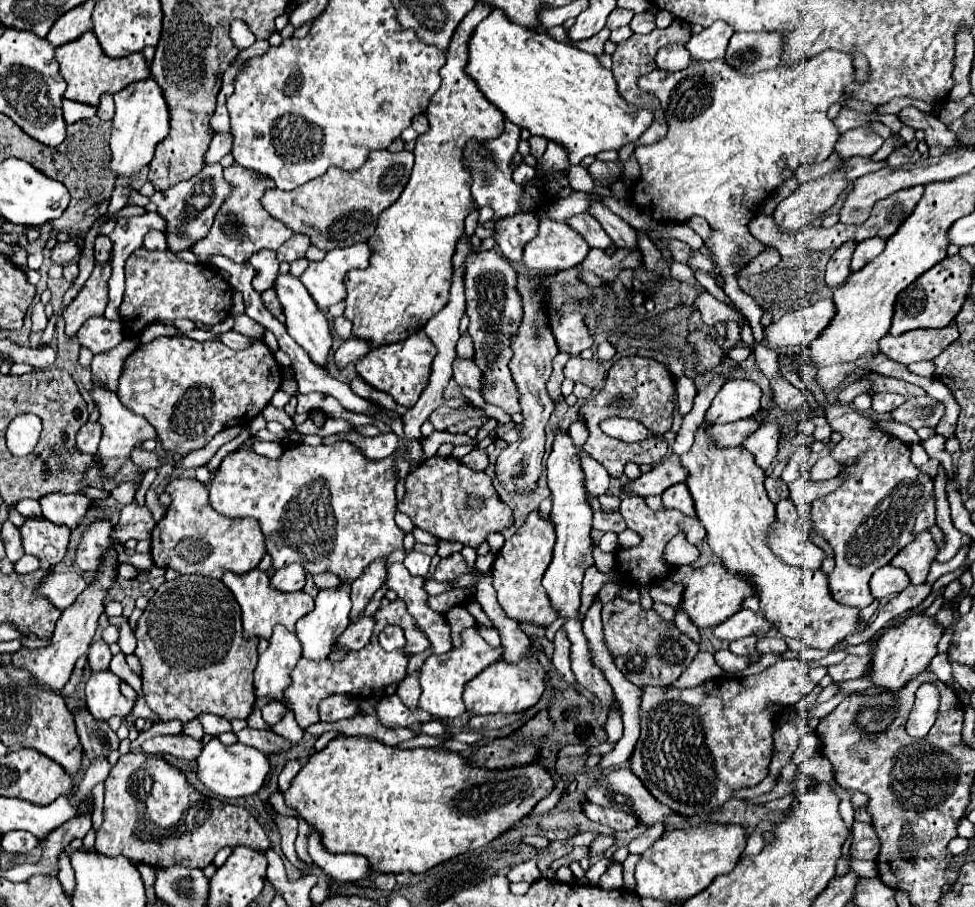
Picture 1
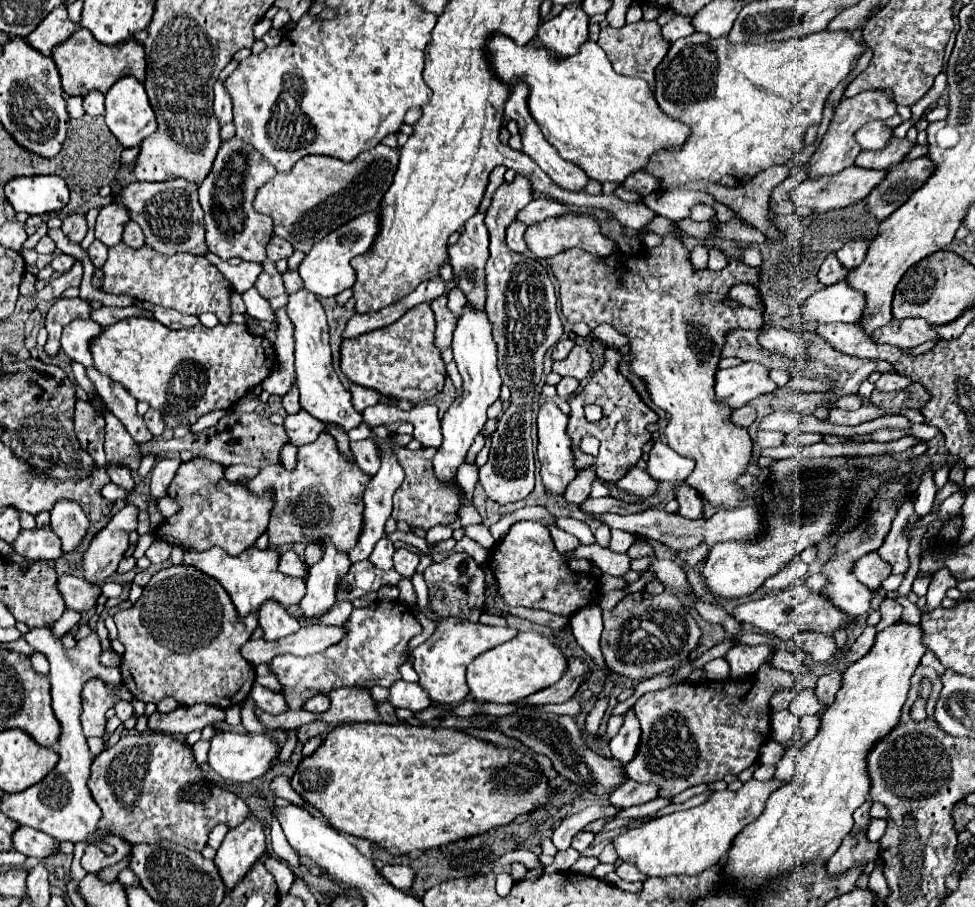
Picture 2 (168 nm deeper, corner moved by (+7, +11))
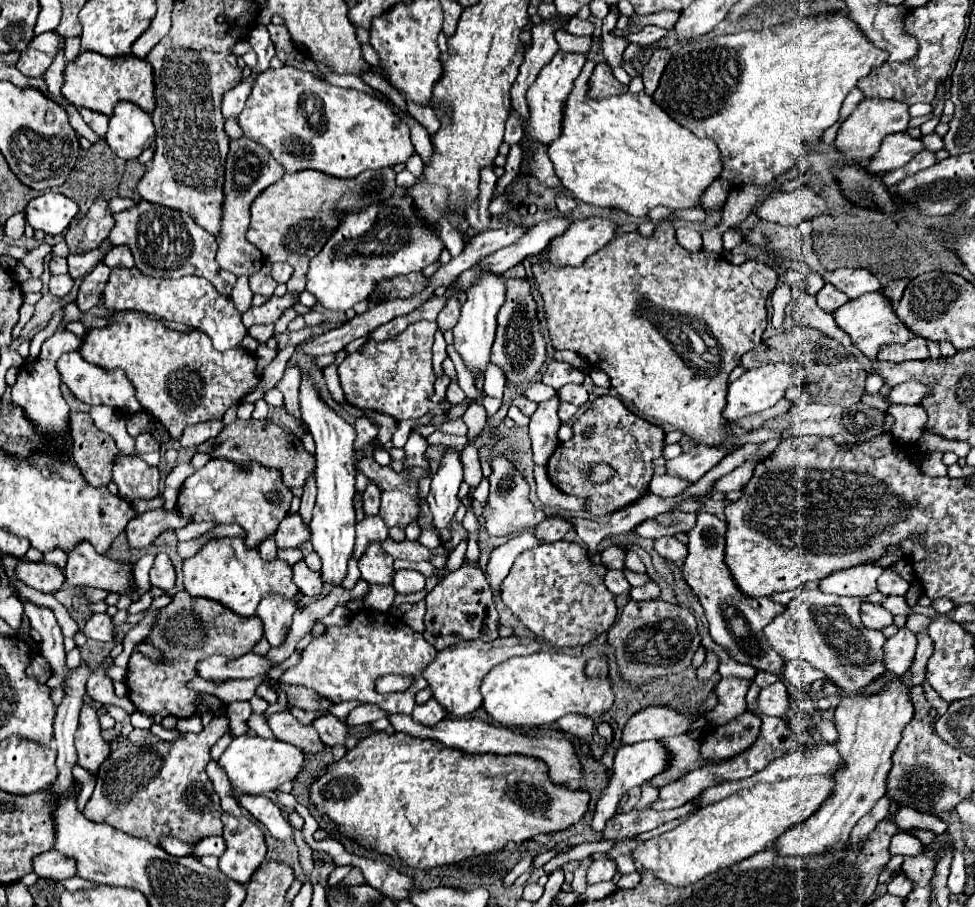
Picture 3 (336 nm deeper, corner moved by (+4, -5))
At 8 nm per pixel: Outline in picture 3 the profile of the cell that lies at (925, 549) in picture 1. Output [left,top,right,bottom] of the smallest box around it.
[878,568,910,596]

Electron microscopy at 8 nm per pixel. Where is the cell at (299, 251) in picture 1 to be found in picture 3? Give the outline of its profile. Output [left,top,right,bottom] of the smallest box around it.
[272,262,294,284]

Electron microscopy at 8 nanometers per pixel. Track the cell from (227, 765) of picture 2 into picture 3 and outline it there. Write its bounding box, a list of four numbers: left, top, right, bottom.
[220,736,304,794]

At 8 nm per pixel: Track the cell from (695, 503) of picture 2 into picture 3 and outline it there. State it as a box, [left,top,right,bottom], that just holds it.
[682,512,786,674]

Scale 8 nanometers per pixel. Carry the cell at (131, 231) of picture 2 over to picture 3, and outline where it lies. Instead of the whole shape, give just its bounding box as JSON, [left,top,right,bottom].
[102,248,134,268]

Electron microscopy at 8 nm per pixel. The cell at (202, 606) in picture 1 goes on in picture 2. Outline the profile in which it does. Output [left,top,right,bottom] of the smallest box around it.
[115,564,257,710]

